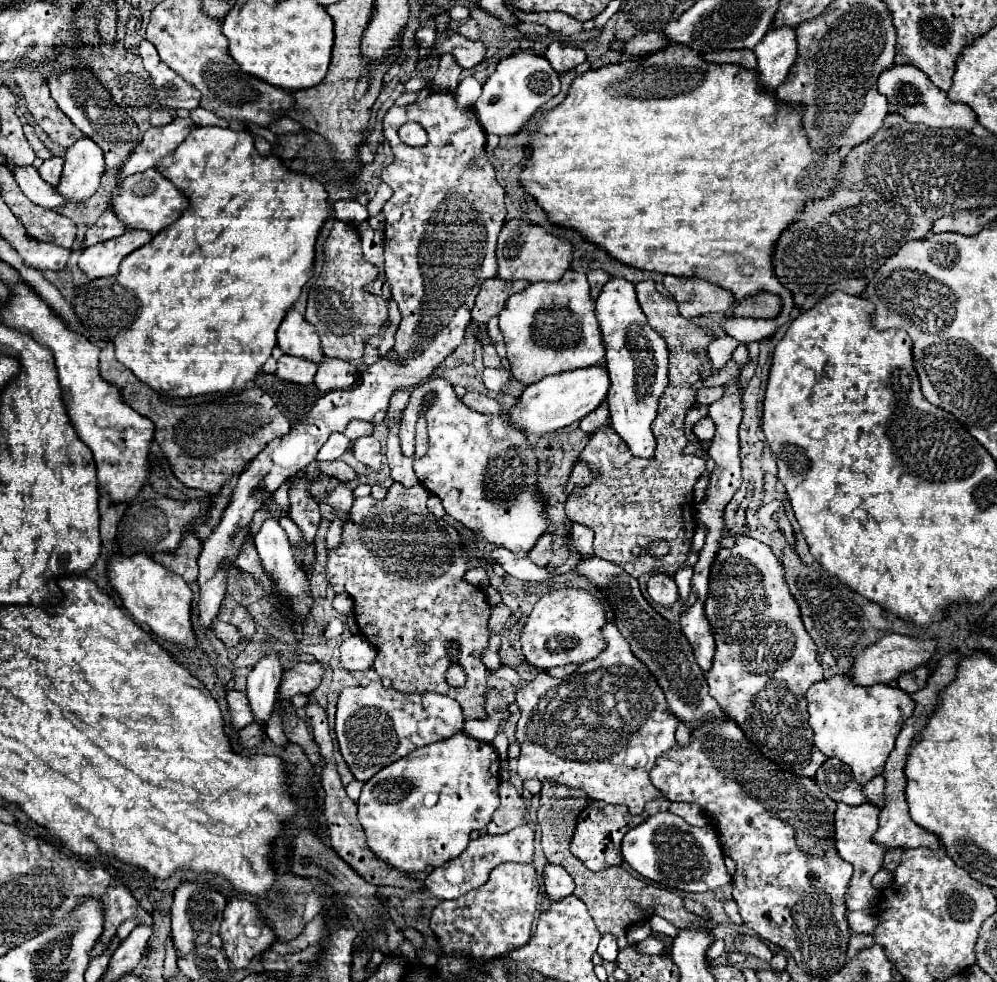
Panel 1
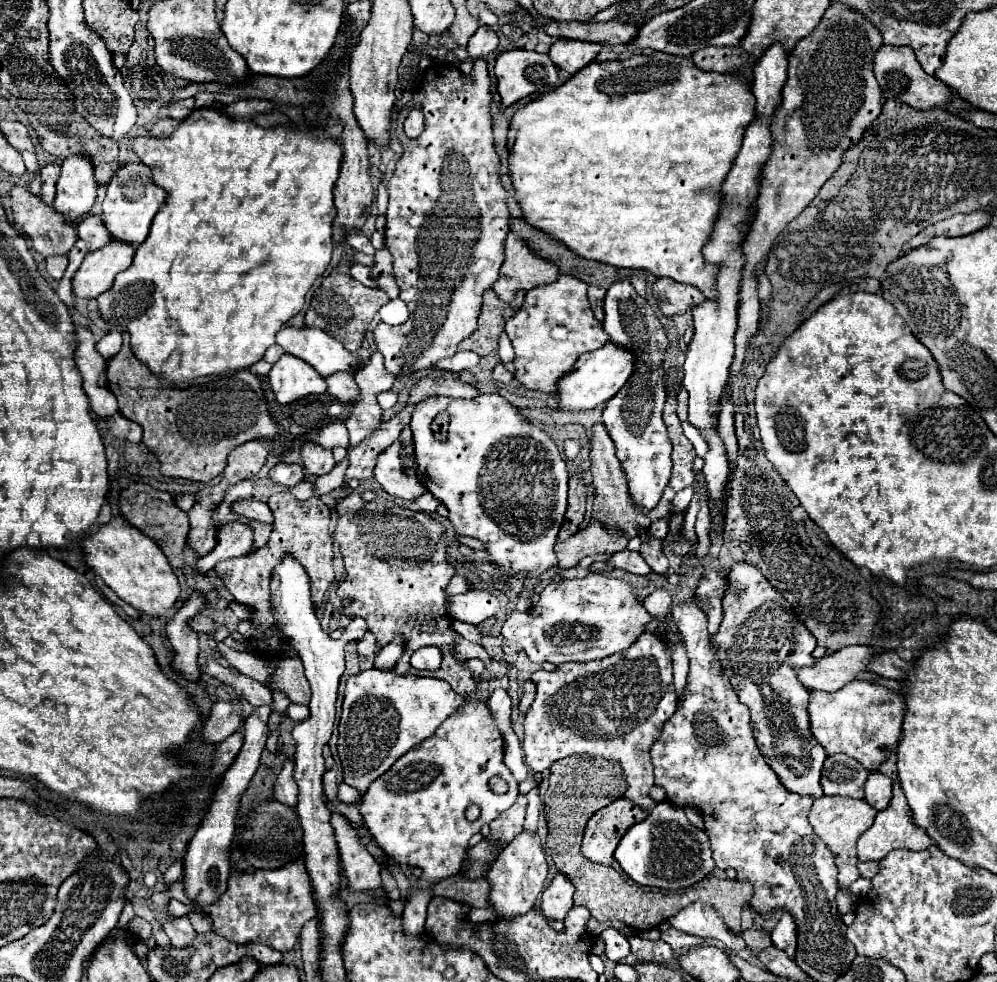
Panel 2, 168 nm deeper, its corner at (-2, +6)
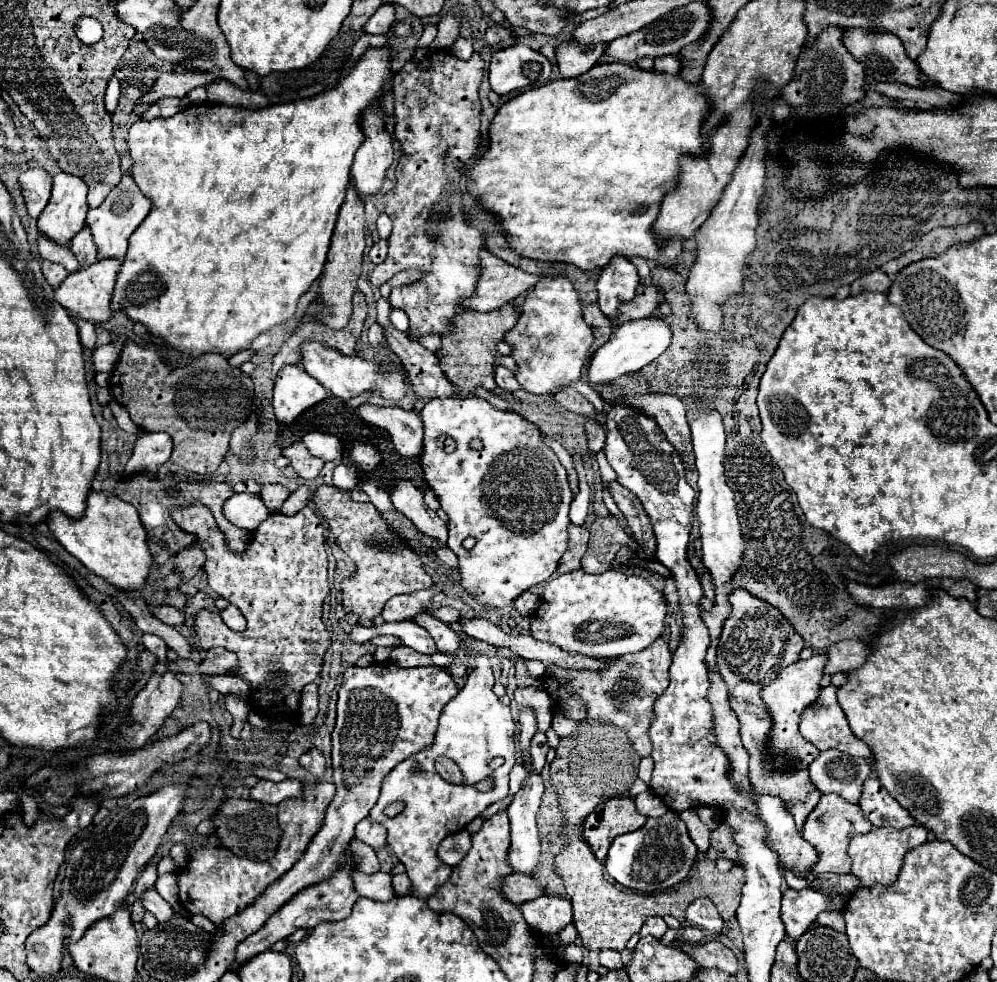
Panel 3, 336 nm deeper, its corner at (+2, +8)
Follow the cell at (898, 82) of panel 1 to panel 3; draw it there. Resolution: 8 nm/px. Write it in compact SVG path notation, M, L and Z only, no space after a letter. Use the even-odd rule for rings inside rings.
M846 29L844 31L844 47L852 53L852 57L862 63L866 81L896 81L910 87L924 87L924 81L920 79L920 71L912 59L908 59L900 39L892 33L882 31L864 31L864 29Z

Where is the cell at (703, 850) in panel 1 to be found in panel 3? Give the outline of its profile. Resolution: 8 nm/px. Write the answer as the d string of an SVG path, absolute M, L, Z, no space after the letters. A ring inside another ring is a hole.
M668 811L666 815L658 819L648 819L644 827L632 833L624 833L612 841L612 847L608 849L604 867L608 875L624 885L626 889L642 891L642 893L656 893L664 891L668 887L678 885L684 877L688 877L694 861L696 861L698 849L688 837L684 821L674 813Z

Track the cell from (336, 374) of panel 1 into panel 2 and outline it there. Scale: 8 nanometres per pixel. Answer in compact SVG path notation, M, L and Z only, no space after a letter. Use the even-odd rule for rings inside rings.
M334 373L332 377L326 377L326 385L328 393L344 403L358 399L358 385L352 373Z

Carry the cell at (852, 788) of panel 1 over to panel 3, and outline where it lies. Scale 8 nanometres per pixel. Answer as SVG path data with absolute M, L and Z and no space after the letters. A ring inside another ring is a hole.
M830 749L822 751L810 765L810 779L820 793L836 793L848 803L858 803L870 771L872 765L866 759Z

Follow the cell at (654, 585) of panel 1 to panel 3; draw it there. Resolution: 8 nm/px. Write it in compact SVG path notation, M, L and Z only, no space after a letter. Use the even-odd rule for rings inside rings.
M610 481L606 487L608 487L610 495L614 497L618 509L628 519L628 525L630 525L634 537L642 543L644 551L648 555L652 555L656 551L656 539L654 539L652 523L650 523L644 507L642 507L642 503L632 495L632 491L628 491L626 487L622 487L618 481Z

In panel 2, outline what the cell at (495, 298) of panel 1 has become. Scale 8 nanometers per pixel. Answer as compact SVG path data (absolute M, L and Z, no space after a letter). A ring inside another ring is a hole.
M488 289L484 293L484 301L482 301L482 311L478 317L478 329L470 337L460 341L458 351L474 351L480 357L488 355L490 351L496 351L498 339L504 331L504 323L512 317L512 313L516 313L520 309L522 301L524 301L522 289L516 293L516 297L510 303L500 301L496 297L494 289Z

